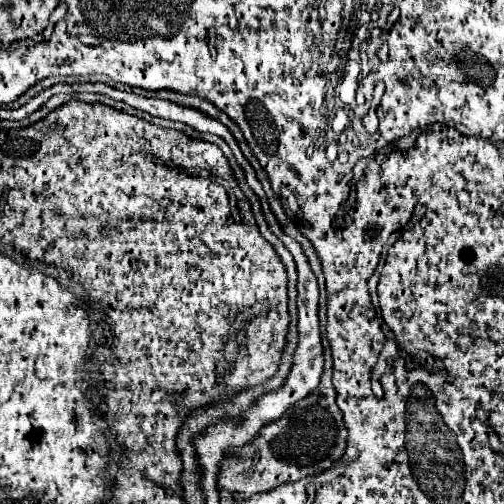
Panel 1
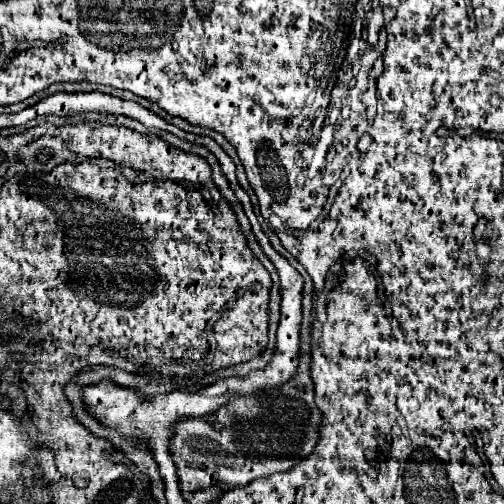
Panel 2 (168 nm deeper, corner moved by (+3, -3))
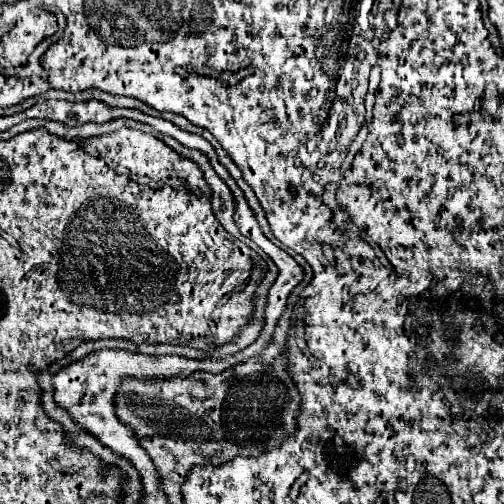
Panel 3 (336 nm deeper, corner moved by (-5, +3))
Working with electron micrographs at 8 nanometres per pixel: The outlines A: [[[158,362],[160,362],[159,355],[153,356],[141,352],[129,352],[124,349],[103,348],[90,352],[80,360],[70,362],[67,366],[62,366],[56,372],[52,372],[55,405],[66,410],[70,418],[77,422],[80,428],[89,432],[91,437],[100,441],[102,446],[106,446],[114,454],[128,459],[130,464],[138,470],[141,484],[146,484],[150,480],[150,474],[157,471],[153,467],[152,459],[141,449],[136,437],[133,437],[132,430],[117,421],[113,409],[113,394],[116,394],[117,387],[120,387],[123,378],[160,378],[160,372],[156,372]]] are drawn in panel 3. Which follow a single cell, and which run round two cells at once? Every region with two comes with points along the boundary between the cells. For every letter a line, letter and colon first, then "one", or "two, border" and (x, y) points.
A: one

